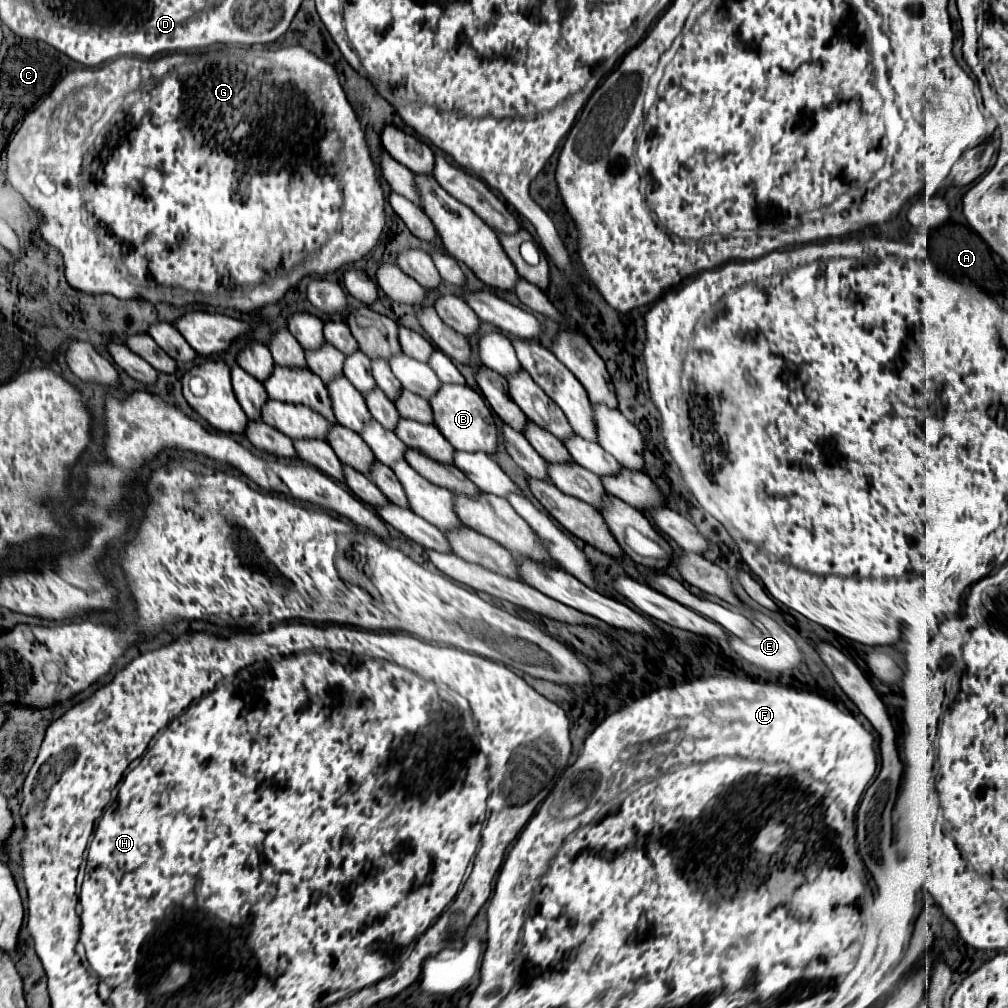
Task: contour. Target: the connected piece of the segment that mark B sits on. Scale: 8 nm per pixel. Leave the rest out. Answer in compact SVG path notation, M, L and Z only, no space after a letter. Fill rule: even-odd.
M442 385L440 391L430 399L434 411L434 423L440 433L452 443L456 451L482 451L486 455L496 455L498 447L498 431L486 401L466 385ZM494 425L494 433L492 431Z

